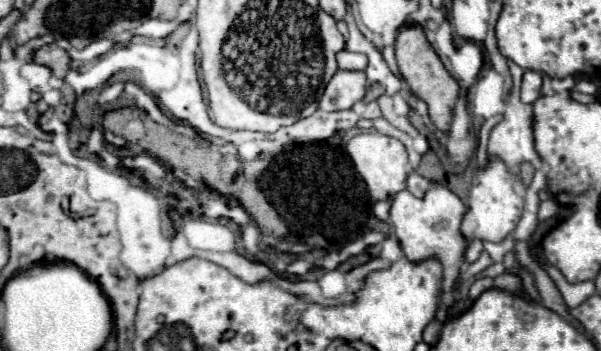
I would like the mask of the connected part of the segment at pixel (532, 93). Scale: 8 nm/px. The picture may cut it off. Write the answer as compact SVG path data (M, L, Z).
M526 70L522 78L522 102L534 102L540 96L542 88L542 74L534 70Z

